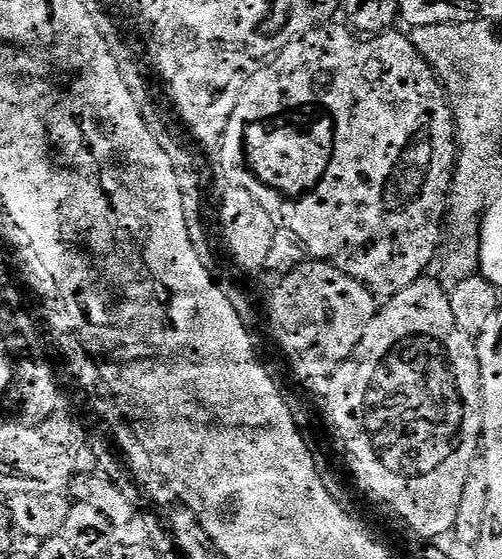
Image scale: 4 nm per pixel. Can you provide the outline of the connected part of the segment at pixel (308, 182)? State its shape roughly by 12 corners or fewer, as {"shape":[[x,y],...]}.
{"shape":[[323,25],[226,132],[306,255],[388,300],[441,242],[457,127],[414,39]]}

